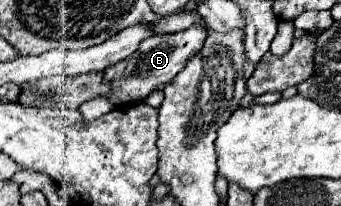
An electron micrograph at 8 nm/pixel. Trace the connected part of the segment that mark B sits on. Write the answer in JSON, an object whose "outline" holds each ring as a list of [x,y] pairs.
{"outline":[[[192,24],[190,28],[186,28],[182,32],[152,36],[150,40],[146,40],[146,44],[142,44],[142,48],[138,48],[138,52],[132,58],[126,58],[126,60],[118,62],[118,66],[110,66],[104,70],[106,80],[114,88],[110,102],[114,102],[116,106],[124,106],[138,98],[146,98],[156,86],[170,82],[178,72],[184,70],[186,62],[200,52],[206,36],[208,36],[208,30],[204,26]]]}

